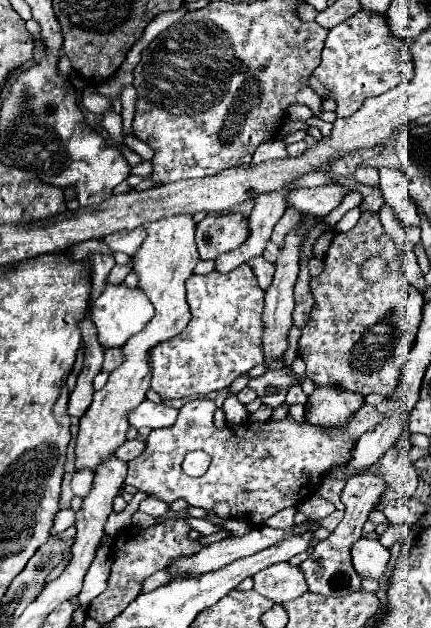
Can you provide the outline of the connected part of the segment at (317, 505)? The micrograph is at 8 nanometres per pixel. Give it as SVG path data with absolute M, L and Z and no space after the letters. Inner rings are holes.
M311 495L311 497L297 503L297 511L301 511L307 519L321 521L335 511L335 505L323 497L319 497L319 495Z

